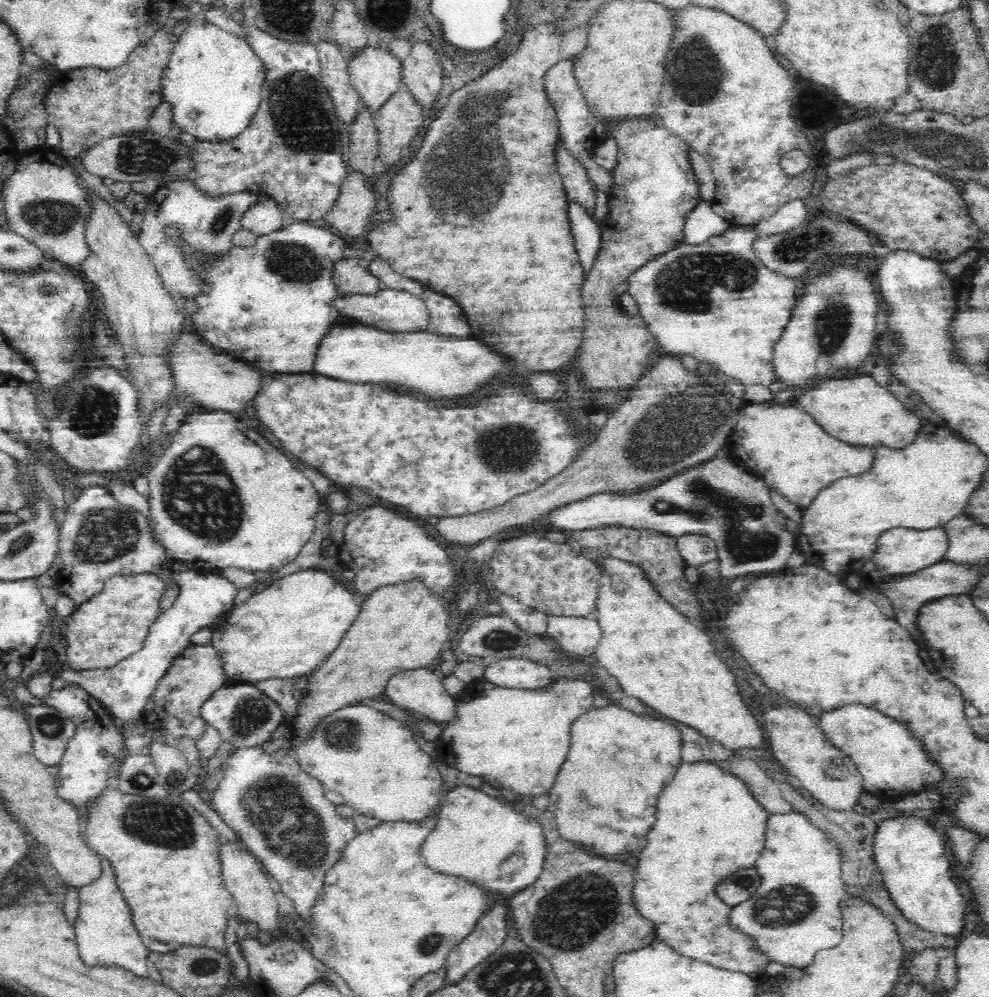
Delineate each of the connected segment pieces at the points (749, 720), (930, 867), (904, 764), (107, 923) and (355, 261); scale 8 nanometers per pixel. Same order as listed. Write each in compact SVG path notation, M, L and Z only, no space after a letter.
M596 560L601 567L599 578L599 591L596 610L600 628L601 639L596 646L597 660L601 663L604 672L614 676L623 694L636 697L646 706L654 709L654 712L662 714L662 718L678 720L694 730L698 730L704 741L716 740L724 748L733 752L762 749L764 742L764 728L750 712L746 702L740 696L740 689L734 680L734 675L724 666L724 662L714 654L710 638L702 632L702 628L690 624L686 618L680 618L672 606L668 606L655 588L647 581L643 570L631 562L622 560Z
M896 816L878 821L873 851L884 887L904 918L926 932L942 934L952 940L954 938L960 939L960 934L964 932L966 902L964 902L964 896L960 894L958 884L954 882L952 864L948 858L944 841L944 835L930 819L918 818L917 816Z
M864 706L832 710L818 720L818 725L828 743L847 755L857 766L866 794L878 797L881 802L896 802L906 794L928 788L928 782L932 782L938 772L924 762L924 754L920 746L908 738L908 730L904 730L904 726L896 726L896 722L888 722L888 718L876 710L864 710Z
M107 860L101 862L101 874L92 884L80 888L78 892L78 918L74 922L78 952L84 966L96 968L96 966L114 966L130 972L138 978L155 976L150 965L148 955L150 950L146 947L146 941L136 934L132 926L132 915L124 897L121 896L116 881L113 877L112 866Z
M358 256L336 260L332 270L332 281L339 295L376 294L380 290L376 277L372 277L368 268L362 268Z

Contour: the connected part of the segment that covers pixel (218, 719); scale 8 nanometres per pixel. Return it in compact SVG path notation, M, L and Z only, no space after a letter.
M240 682L228 683L224 687L216 690L210 697L210 700L207 700L202 705L201 715L210 726L213 726L220 733L222 741L232 744L237 750L262 746L272 738L272 733L275 732L281 724L288 722L280 703L258 689L256 685Z

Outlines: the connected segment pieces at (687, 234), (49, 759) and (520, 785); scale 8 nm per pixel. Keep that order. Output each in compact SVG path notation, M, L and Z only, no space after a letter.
M702 200L692 210L692 214L688 214L683 230L683 241L690 245L704 244L710 238L722 234L728 227L730 227L729 222L716 216L711 203Z
M25 705L23 713L30 723L36 759L48 767L60 765L68 744L76 736L74 719L48 705Z
M570 674L556 679L556 684L544 690L520 690L502 688L486 680L468 684L462 694L456 696L458 718L441 730L435 746L437 758L446 766L477 776L496 790L510 790L520 798L538 798L552 788L552 782L560 771L570 746L568 726L586 710L592 708L595 693L590 683Z

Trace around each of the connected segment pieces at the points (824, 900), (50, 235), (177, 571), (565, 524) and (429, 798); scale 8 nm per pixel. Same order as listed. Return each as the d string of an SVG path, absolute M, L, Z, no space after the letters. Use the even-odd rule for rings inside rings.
M784 812L784 814L770 814L765 822L765 843L760 853L760 858L754 866L762 874L762 886L754 895L744 902L733 906L730 917L732 923L742 931L756 937L756 945L768 953L770 961L779 962L786 967L792 966L803 969L812 964L814 955L826 948L832 948L840 944L843 937L841 902L848 895L844 889L842 873L840 870L841 857L838 849L832 846L826 837L826 833L812 824L803 813ZM768 894L768 902L756 902L758 898ZM756 904L770 904L772 908L758 910ZM758 916L770 924L760 924Z
M36 157L20 164L16 171L3 181L4 214L6 214L7 226L14 234L19 234L26 240L36 245L47 257L55 258L67 266L80 265L84 257L89 253L85 241L85 222L89 215L89 204L84 187L80 185L78 175L72 170L68 162L43 162Z
M178 560L170 562L170 569L179 588L175 601L151 624L139 651L128 655L128 658L112 668L80 671L68 668L56 674L68 683L78 684L103 706L114 709L116 717L128 724L128 720L136 720L138 712L144 708L146 700L152 694L156 683L163 677L165 670L168 670L172 659L192 645L190 637L201 628L210 627L220 618L224 618L232 610L234 598L238 594L238 585L219 571L197 571L188 566L188 563Z
M720 450L720 454L702 466L680 472L656 488L644 492L604 492L549 510L544 517L547 524L560 530L588 530L610 524L644 526L668 532L673 537L686 534L710 536L716 543L719 580L734 581L744 574L772 572L784 568L792 556L796 533L786 529L786 517L774 508L764 482L752 478Z
M352 705L324 718L310 741L297 743L295 758L304 773L322 782L330 803L348 804L361 815L382 818L382 821L422 820L436 810L444 794L443 779L436 770L436 764L432 764L434 760L424 754L402 722L372 706ZM348 734L352 734L350 742L344 740Z

